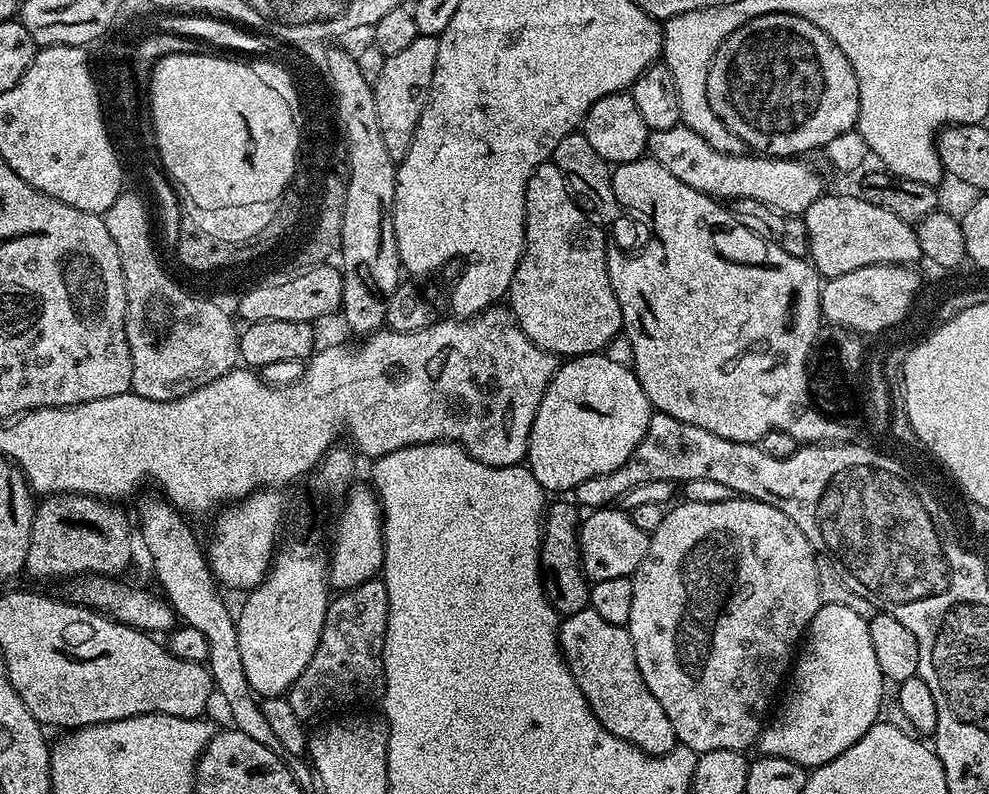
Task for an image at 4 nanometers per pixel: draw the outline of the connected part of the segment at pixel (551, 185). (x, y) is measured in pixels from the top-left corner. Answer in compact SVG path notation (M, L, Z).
M551 162L539 164L526 186L524 253L508 287L506 304L526 338L557 358L599 353L624 327L608 277L609 245L600 231L601 225L590 219L572 195L562 170Z

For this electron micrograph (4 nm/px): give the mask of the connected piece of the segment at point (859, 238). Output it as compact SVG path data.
M822 194L802 214L805 234L808 237L808 253L810 263L821 277L831 278L850 274L850 270L858 270L871 264L894 264L897 262L916 262L921 259L920 247L915 229L909 221L890 214L890 210L882 210L882 206L874 206L866 202L858 194L852 196L828 196Z

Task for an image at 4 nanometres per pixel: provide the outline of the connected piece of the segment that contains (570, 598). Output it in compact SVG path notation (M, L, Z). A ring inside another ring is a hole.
M556 498L553 500L556 501L554 501L553 504L551 501L551 503L547 505L546 515L542 525L542 535L540 538L540 570L544 577L544 590L545 592L548 593L548 601L552 603L553 608L555 608L556 611L560 613L561 617L566 617L566 616L572 616L576 612L581 612L583 608L589 607L588 593L590 591L590 581L588 577L584 575L584 567L582 566L582 562L580 561L580 526L582 523L581 509L577 507L575 503L569 502L569 504L567 504L567 502L564 501L567 499L564 498Z

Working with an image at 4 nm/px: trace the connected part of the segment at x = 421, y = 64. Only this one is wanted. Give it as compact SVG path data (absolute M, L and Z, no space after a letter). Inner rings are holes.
M417 35L406 50L393 56L384 57L382 74L378 82L372 85L374 106L378 106L378 126L386 142L386 150L393 154L403 154L412 145L422 110L432 90L434 66L438 62L438 39L434 36Z

